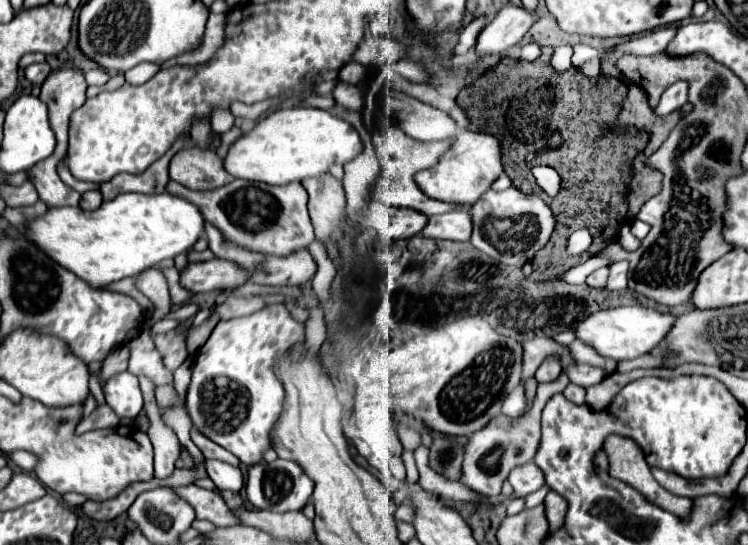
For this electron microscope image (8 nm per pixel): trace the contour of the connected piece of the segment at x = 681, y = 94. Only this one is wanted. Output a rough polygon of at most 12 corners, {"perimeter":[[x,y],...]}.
{"perimeter":[[686,83],[670,85],[662,97],[668,107],[686,103]]}

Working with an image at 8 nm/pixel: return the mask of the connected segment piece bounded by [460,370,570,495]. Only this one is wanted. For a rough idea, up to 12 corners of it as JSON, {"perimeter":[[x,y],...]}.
{"perimeter":[[569,382],[538,384],[520,419],[498,417],[472,433],[460,483],[500,493],[516,465],[532,461],[542,411]]}

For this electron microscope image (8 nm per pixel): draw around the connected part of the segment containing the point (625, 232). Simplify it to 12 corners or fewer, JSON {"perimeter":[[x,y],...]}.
{"perimeter":[[629,225],[620,229],[619,243],[635,251],[641,241],[633,236]]}

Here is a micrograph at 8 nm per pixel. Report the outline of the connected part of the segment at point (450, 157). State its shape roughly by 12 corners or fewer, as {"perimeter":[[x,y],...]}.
{"perimeter":[[464,131],[414,181],[430,199],[476,203],[498,179],[500,143]]}

